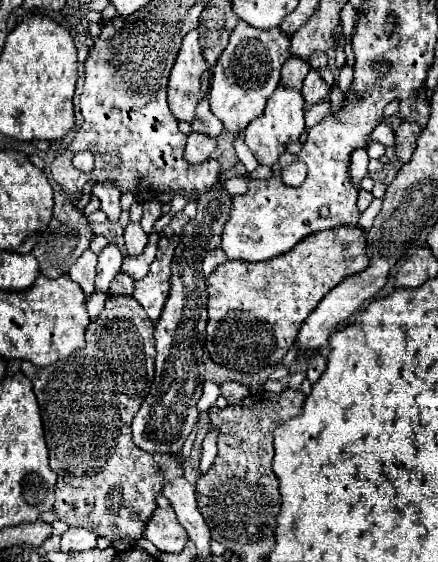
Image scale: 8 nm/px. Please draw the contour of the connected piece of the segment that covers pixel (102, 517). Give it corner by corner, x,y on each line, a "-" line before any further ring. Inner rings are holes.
110,296
106,300
106,306
104,310
100,312
100,316
96,320
90,322
90,326
86,328
86,346
76,350
74,354
70,354
68,358
64,360
58,360
46,368
40,368
40,366
34,366
30,364
30,360
24,360
22,362
22,372
32,380
34,384
34,394
38,398
38,404
40,404
40,412
42,412
42,422
44,422
44,434
46,434
46,444
48,444
48,450
50,450
50,468
58,474
58,484
56,484
56,502
54,502
54,512
56,512
56,518
62,520
64,524
68,526
82,526
82,528
88,528
92,530
96,536
100,538
106,538
110,544
114,542
120,542
120,540
140,540
144,530
146,530
146,524
148,520
152,518
152,512
156,510
156,496
162,492
164,488
164,480
176,480
176,478
182,478
184,476
184,468
182,468
182,460
172,456
172,454
162,454
162,452
156,452
156,454
150,454
150,452
144,452
142,448
138,448
134,442
132,442
132,430
130,430
130,424
132,424
132,418
136,416
140,404
144,402
144,398
148,396
150,392
150,386
152,386
152,374
154,374
154,358
156,358
156,348
154,348
154,322
148,320
148,316
144,316
144,308
140,308
140,302
134,300
132,296
-
162,466
164,468
164,474
158,474
156,468

